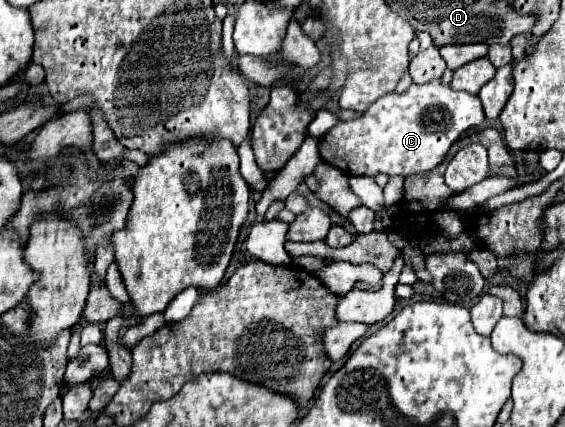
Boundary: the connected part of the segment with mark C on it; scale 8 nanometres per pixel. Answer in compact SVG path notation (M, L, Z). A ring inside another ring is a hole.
M436 79L426 85L410 85L410 89L402 95L388 93L380 97L376 103L372 103L362 117L354 121L342 121L328 135L320 139L320 155L330 165L342 169L346 175L376 177L378 173L386 173L392 177L392 175L426 173L432 171L440 161L444 161L450 145L460 137L460 133L484 123L484 119L486 115L476 95L464 91L452 91L448 85L442 85L440 79Z

